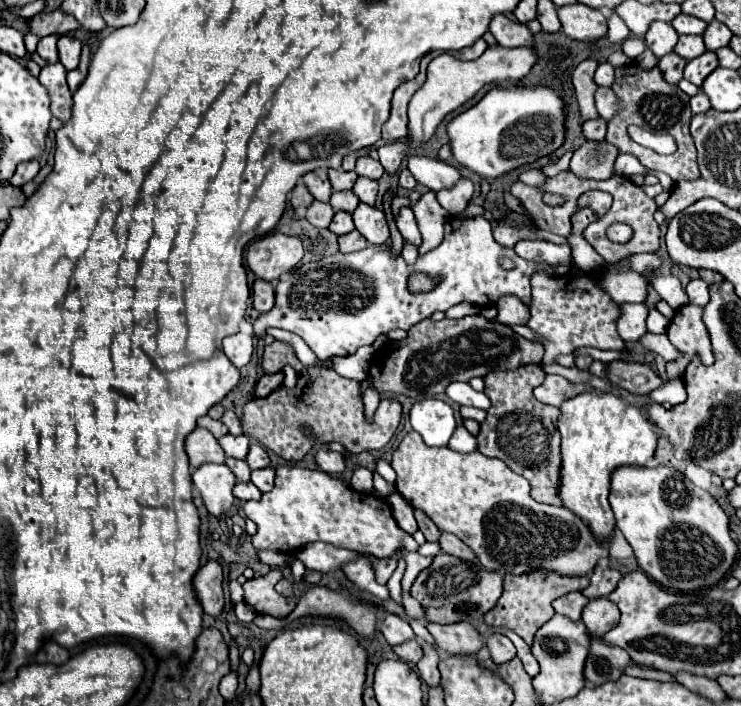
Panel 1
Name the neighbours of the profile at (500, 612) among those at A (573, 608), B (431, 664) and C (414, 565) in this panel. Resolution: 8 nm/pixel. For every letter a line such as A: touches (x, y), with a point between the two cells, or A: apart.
A: touches (562, 596)
B: apart
C: apart

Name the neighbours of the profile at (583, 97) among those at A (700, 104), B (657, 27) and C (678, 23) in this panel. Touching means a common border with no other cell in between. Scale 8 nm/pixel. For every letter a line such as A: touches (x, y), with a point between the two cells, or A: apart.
A: apart
B: apart
C: apart

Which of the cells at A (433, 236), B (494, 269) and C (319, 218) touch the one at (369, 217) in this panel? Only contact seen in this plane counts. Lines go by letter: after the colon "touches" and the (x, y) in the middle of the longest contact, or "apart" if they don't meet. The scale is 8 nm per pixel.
A: apart
B: touches (377, 244)
C: apart

